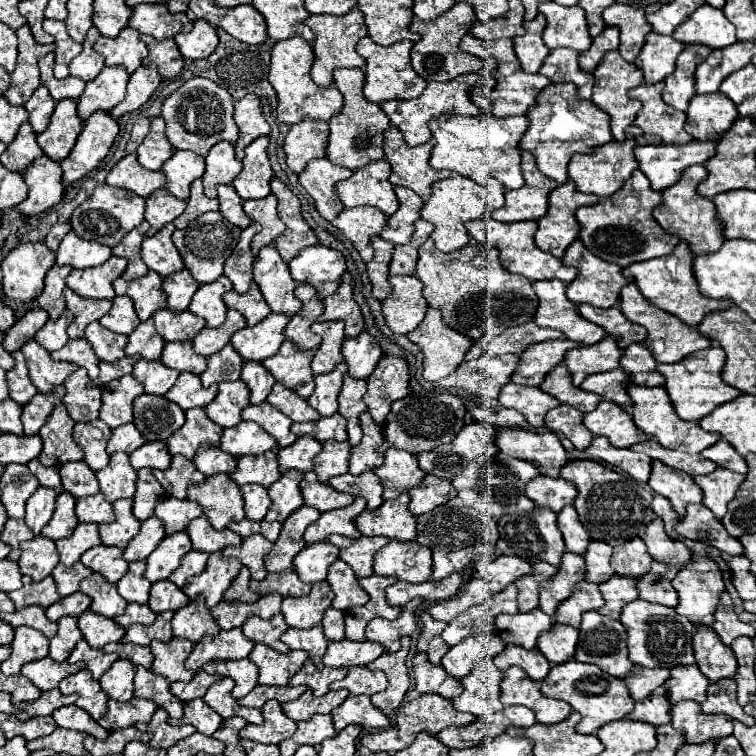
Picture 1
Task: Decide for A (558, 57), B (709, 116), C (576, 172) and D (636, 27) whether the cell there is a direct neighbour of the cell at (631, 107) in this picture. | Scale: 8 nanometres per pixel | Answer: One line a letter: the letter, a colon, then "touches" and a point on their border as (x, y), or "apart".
A: touches (593, 85)
B: apart
C: touches (619, 140)
D: touches (623, 57)

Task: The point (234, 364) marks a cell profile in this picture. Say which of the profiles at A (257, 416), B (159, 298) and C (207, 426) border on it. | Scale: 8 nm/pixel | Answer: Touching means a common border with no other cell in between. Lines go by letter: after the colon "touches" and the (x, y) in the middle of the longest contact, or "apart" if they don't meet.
A: apart
B: apart
C: apart

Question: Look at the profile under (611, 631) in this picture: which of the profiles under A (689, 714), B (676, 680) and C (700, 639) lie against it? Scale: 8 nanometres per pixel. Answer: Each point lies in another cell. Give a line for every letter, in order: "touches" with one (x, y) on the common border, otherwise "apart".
A: apart
B: apart
C: apart

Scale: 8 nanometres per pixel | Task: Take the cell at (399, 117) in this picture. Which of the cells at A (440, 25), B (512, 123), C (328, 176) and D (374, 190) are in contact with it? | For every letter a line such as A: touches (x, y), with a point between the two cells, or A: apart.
A: touches (440, 81)
B: touches (449, 114)
C: apart
D: apart

